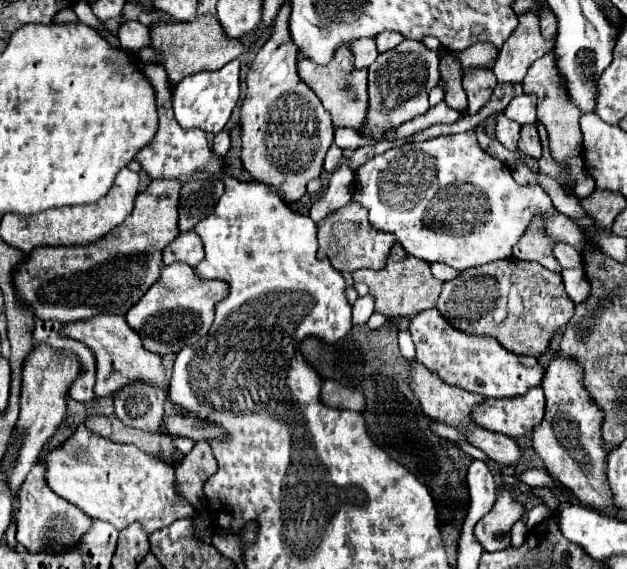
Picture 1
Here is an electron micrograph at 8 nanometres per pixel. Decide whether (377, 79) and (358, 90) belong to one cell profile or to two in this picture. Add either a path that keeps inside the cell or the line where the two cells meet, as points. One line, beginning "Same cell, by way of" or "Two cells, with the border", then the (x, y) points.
Two cells, with the border (358, 130), (360, 127), (362, 127), (362, 125), (364, 125), (365, 116), (368, 110), (369, 97), (367, 69)

